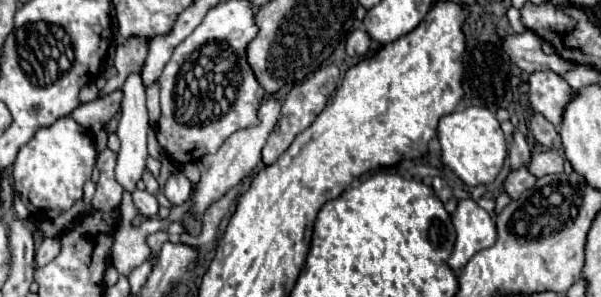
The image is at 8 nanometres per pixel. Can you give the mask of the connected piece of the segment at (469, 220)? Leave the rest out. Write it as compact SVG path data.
M473 199L459 201L457 211L453 213L453 225L457 231L457 241L453 255L447 261L453 271L463 269L477 251L491 247L497 241L495 221Z

